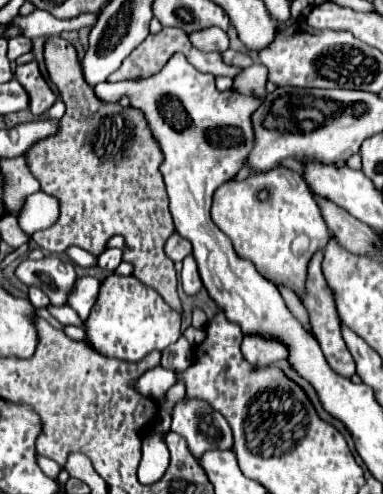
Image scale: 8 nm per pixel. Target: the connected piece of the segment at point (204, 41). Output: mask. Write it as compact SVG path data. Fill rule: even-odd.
M217 26L193 32L193 34L189 34L189 40L201 52L225 52L225 50L229 50L229 36L225 30L221 30Z

